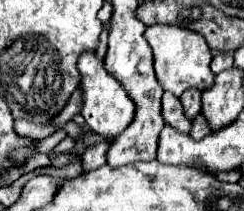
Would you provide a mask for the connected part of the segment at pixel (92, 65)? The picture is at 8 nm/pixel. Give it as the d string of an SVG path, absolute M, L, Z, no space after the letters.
M84 53L78 61L78 69L82 73L82 83L80 83L84 93L82 115L86 119L86 125L90 127L90 131L102 135L108 141L116 139L134 121L136 105L132 103L128 93L122 89L122 85L118 85L118 81L106 73L102 61L94 53Z

